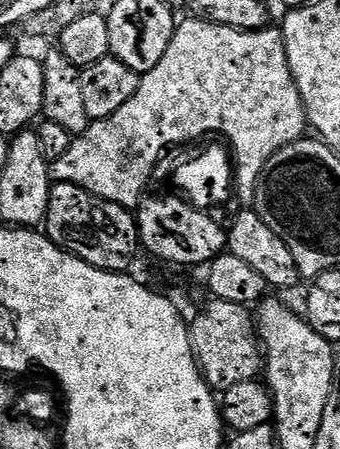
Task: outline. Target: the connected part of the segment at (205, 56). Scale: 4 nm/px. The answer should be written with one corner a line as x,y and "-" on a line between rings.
187,16
184,22
182,19
176,25
173,40
169,40
169,48
165,48
165,56
161,56
157,68
140,77
133,100
121,104
113,116
94,119
87,131
74,135
69,149
57,161
50,163
51,181
77,184
77,188
85,188
85,192
93,196
134,211
148,193
147,181
159,157
170,146
191,142
206,134
224,134
231,141
237,198
239,196
243,201
244,207
251,208
255,204
255,185
263,177
267,161
281,148
304,137
308,126
307,112
291,75
283,36
278,29
234,30

